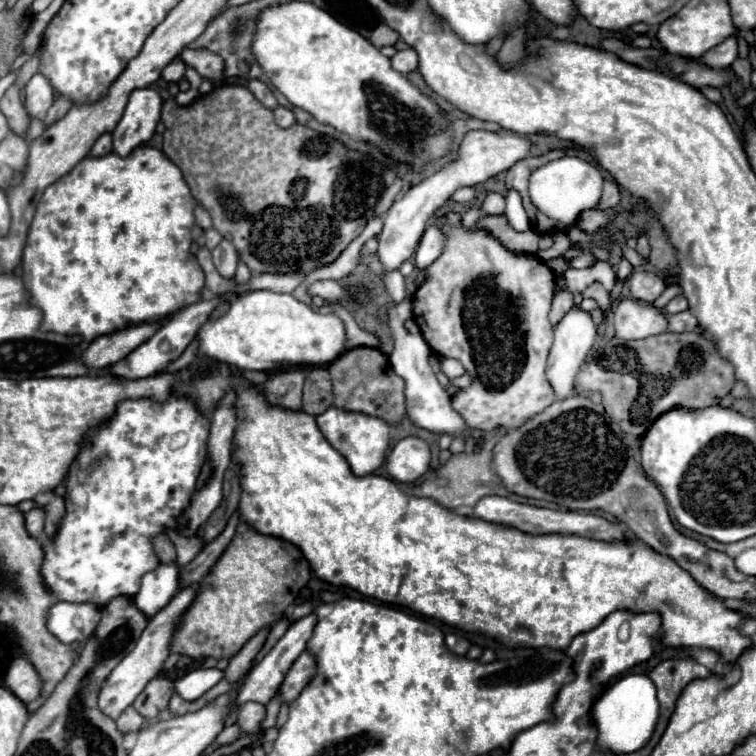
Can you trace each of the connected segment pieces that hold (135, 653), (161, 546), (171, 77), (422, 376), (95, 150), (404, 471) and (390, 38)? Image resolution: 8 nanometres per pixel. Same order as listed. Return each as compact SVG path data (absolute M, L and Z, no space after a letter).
M187 587L179 595L175 595L171 599L171 603L163 611L159 611L159 615L149 619L149 623L147 623L145 631L141 633L135 649L129 655L123 657L123 661L111 671L111 675L105 679L105 683L101 687L99 709L101 709L103 715L107 715L111 719L117 719L123 713L123 709L127 709L137 699L137 695L145 689L145 685L155 675L159 675L165 659L169 657L169 643L171 643L171 637L173 637L173 631L175 631L175 623L177 623L179 615L191 605L193 599L195 599L195 587Z
M159 533L153 537L153 549L155 549L159 561L163 561L163 563L175 561L175 547L165 533Z
M177 57L177 59L173 59L165 69L163 69L163 79L167 81L167 83L177 83L179 79L183 79L183 75L185 75L185 63Z
M403 299L401 303L395 303L393 307L389 307L389 311L387 311L387 325L389 325L391 337L395 341L395 349L389 355L389 361L391 361L393 371L405 379L407 417L423 429L429 429L435 433L449 433L453 437L467 437L469 429L467 429L463 417L451 407L451 397L439 385L437 375L433 373L433 369L429 365L429 355L431 355L429 345L425 343L421 333L413 335L405 329L405 321L409 321L409 319L413 319L411 299Z
M103 133L97 143L91 147L91 155L93 157L101 157L101 155L107 155L113 151L113 145L111 145L111 133Z
M419 437L401 439L387 457L387 473L393 481L413 483L429 469L429 445Z
M385 23L377 25L377 27L371 31L371 37L369 37L369 41L371 41L377 49L381 49L381 47L385 47L385 45L395 45L397 39L399 39L399 33L393 31L391 27L387 27Z

